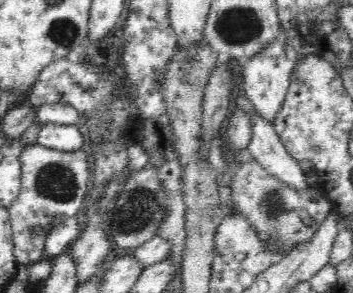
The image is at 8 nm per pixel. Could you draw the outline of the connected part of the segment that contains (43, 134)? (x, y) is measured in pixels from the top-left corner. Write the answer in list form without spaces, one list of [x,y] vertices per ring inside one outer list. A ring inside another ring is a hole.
[[[39,123],[37,144],[57,151],[81,151],[83,135],[77,125]]]

